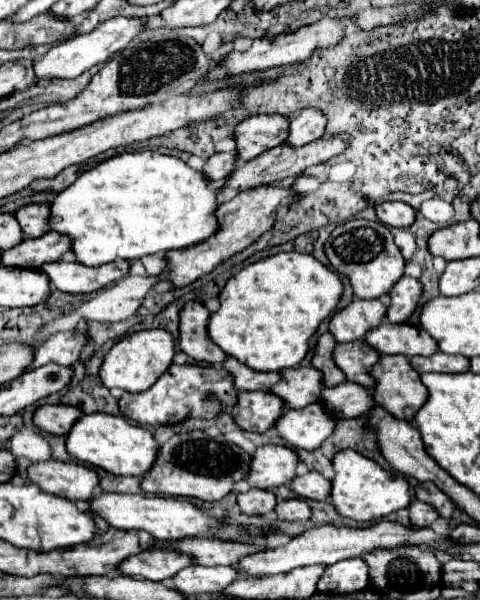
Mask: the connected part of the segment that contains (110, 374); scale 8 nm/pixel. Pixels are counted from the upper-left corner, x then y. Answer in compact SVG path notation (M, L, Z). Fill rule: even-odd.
M146 329L120 339L104 357L100 365L100 379L104 387L120 387L124 391L146 391L170 367L174 357L174 339L164 329Z

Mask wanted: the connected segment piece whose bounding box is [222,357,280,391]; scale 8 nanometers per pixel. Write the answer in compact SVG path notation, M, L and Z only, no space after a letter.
M232 357L222 363L222 369L228 371L238 391L268 391L280 379L280 373L260 373Z

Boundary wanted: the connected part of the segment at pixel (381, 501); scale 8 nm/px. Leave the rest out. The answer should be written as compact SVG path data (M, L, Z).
M344 449L336 453L332 465L334 465L334 479L332 479L332 491L328 499L332 501L338 515L350 517L354 521L374 521L380 517L388 517L394 511L410 505L408 481L398 473L382 469L372 459L352 449Z

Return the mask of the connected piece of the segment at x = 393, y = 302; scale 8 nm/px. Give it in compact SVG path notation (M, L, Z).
M402 277L398 285L392 287L390 297L390 307L386 311L386 317L390 323L404 323L416 309L418 297L422 293L422 285L418 279L412 277Z

